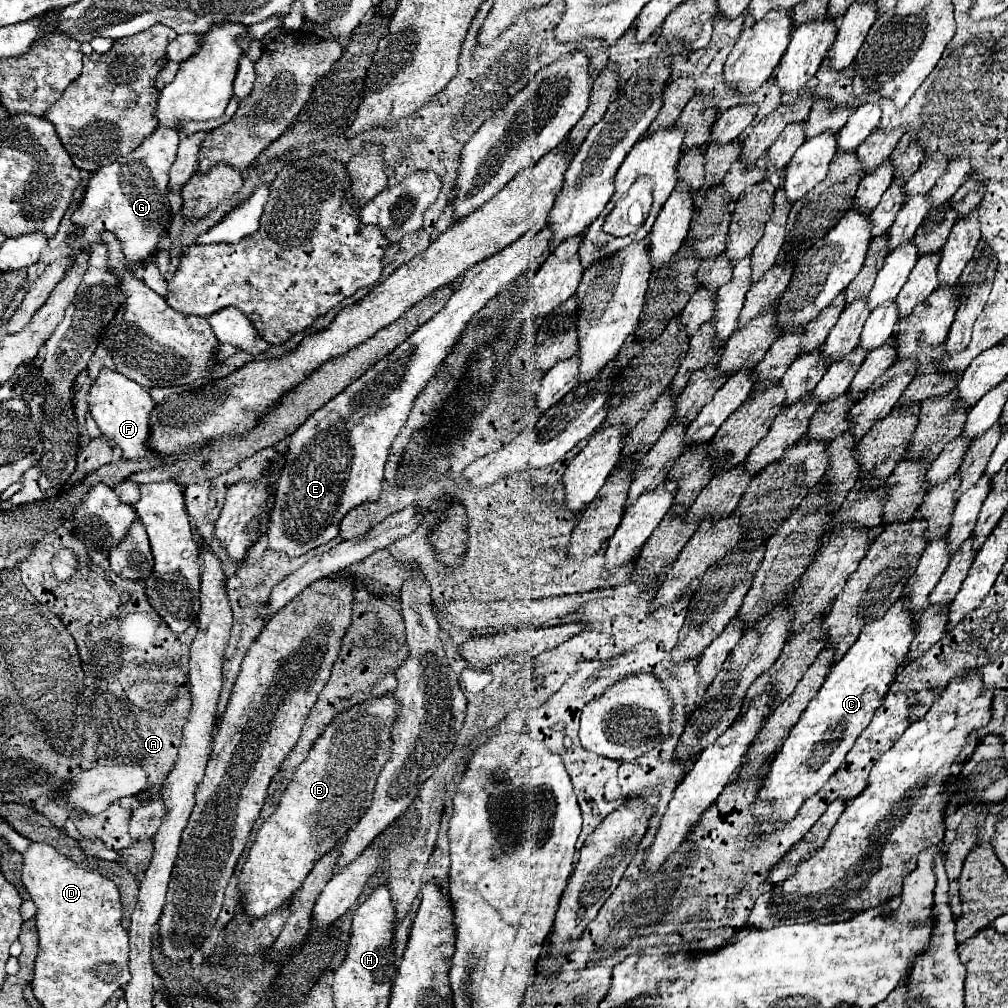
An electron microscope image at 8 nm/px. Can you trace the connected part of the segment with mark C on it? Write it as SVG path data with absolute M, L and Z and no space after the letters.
M899 602L889 608L881 620L873 622L873 626L865 626L865 630L861 630L857 642L847 650L841 662L831 668L821 690L803 710L783 746L775 752L769 774L757 792L755 802L749 806L755 826L791 822L801 804L825 786L831 774L841 766L859 734L869 726L873 712L885 700L895 670L903 662L911 640L913 618Z

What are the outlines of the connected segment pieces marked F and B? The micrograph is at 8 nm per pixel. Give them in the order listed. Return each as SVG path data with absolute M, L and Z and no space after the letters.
M101 370L101 374L97 376L97 380L93 382L87 394L87 402L89 402L91 416L95 418L99 430L111 442L113 448L121 450L123 460L137 460L137 458L147 458L155 462L161 460L159 452L149 448L149 438L151 438L149 418L155 408L155 402L151 400L147 388L139 386L137 382L113 370Z
M393 694L359 702L335 716L317 738L281 796L277 810L259 828L243 864L239 890L251 918L261 918L287 902L301 888L313 864L357 826L361 814L371 804L377 776L389 760L393 746L391 728L399 710L401 704Z

